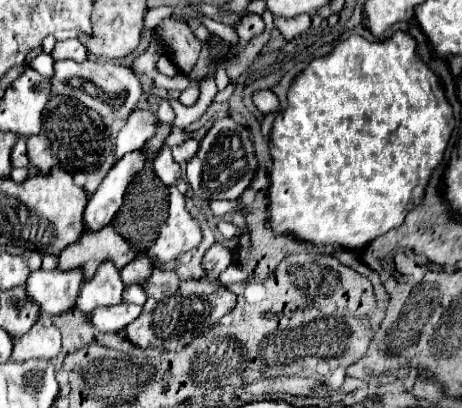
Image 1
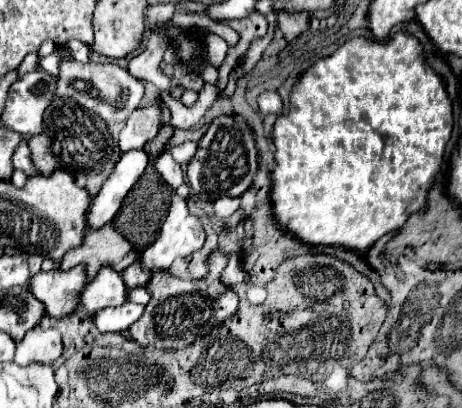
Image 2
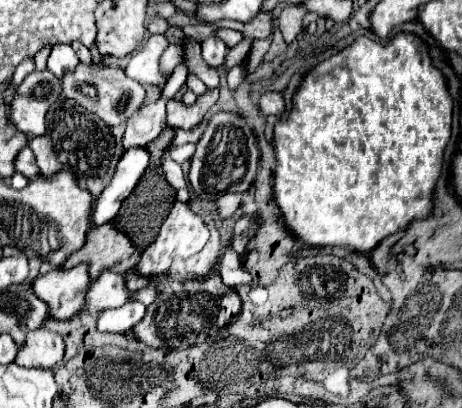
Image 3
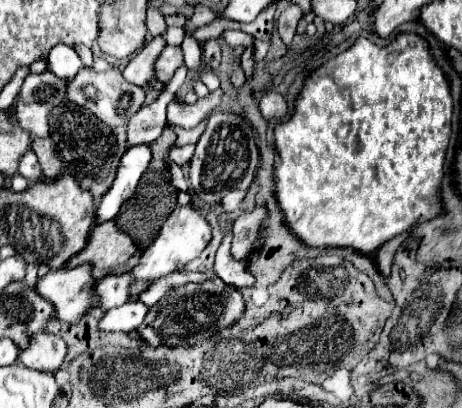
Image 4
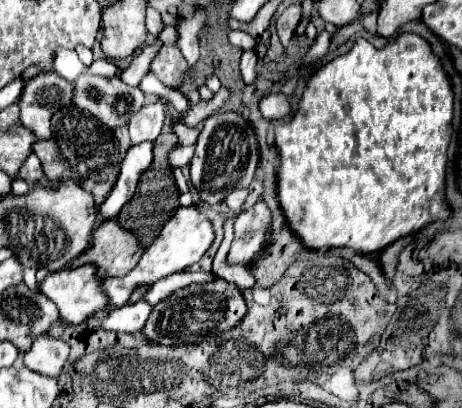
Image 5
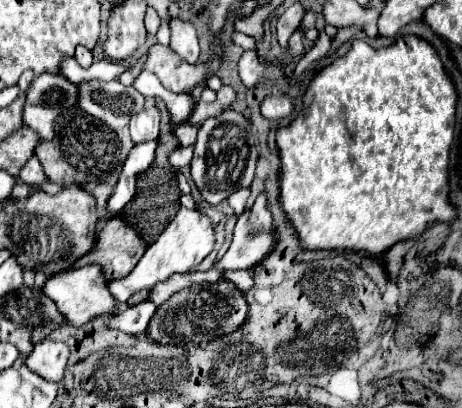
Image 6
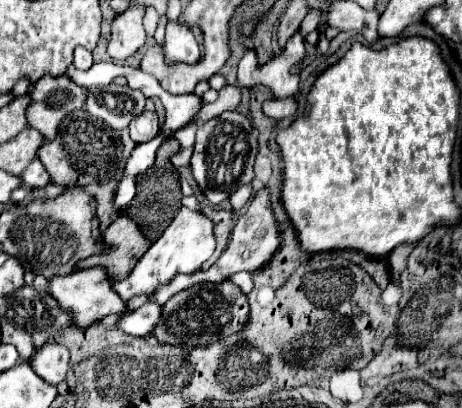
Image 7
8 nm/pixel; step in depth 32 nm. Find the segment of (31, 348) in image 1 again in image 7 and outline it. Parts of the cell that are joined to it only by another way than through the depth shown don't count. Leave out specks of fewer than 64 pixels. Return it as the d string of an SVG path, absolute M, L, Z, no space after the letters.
M46 342L40 348L36 348L36 352L28 358L28 364L40 378L58 386L66 380L66 372L70 368L68 360L70 354L64 344Z

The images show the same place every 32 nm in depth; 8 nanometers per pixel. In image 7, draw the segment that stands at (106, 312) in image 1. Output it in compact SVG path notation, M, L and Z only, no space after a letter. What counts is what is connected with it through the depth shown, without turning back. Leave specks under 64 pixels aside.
M148 300L134 312L124 312L118 320L118 328L132 336L148 336L152 334L152 324L160 320L160 306L154 300Z

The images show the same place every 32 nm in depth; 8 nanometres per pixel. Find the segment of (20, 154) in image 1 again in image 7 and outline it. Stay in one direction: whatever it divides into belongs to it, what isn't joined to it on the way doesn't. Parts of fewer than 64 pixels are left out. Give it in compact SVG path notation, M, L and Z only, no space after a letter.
M32 160L28 164L28 168L20 174L22 182L28 186L28 188L44 188L48 184L48 174L44 172L44 166L40 164L40 160Z

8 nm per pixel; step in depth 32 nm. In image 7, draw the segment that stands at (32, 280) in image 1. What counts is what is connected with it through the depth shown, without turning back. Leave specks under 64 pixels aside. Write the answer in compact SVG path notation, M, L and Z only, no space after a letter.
M100 266L74 270L66 276L54 276L54 278L50 278L46 292L60 304L62 310L70 312L70 318L76 326L90 326L92 322L96 322L108 314L120 314L126 308L126 302L122 302L112 292L112 282L106 276L104 268L100 268Z

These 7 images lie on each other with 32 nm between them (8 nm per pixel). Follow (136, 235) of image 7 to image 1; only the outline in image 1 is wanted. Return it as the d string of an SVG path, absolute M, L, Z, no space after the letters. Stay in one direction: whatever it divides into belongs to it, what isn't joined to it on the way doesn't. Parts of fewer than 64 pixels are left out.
M108 224L98 232L86 230L78 242L66 246L58 256L58 268L82 268L84 280L92 280L96 268L104 260L112 260L120 270L134 256L136 252L130 248L130 244Z

